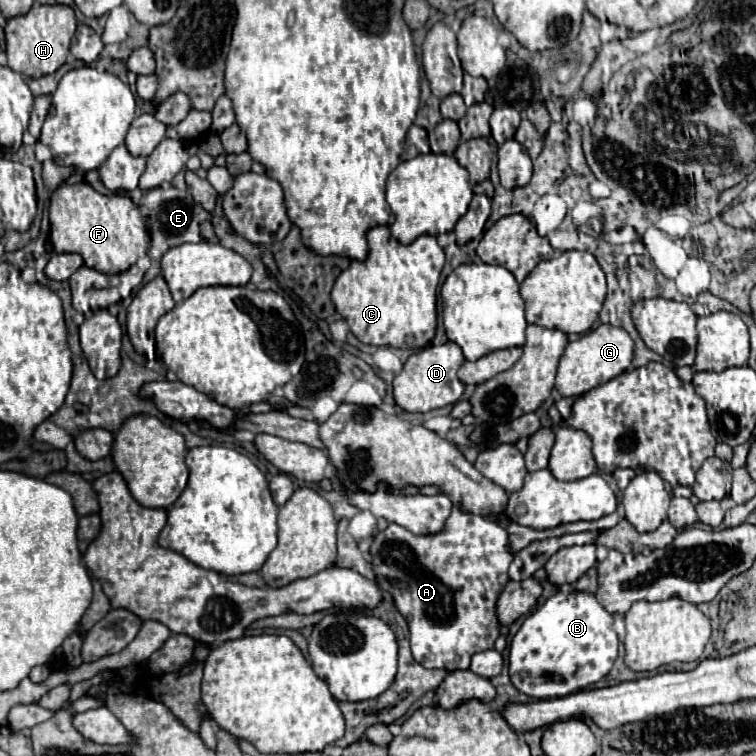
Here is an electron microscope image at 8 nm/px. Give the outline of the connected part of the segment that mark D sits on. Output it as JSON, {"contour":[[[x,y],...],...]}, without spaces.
{"contour":[[[447,341],[443,345],[429,345],[415,351],[405,361],[403,371],[393,379],[395,403],[409,413],[425,413],[457,403],[465,391],[465,385],[457,379],[457,369],[463,365],[463,361],[463,351],[453,341]]]}

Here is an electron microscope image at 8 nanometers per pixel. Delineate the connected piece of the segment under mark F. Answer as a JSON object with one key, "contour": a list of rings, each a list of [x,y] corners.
{"contour":[[[89,183],[61,185],[51,195],[50,238],[57,253],[79,253],[87,267],[107,275],[127,271],[149,249],[149,233],[137,205],[125,195],[101,195]]]}

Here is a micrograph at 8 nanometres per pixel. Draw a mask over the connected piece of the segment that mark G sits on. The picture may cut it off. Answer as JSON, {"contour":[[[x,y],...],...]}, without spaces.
{"contour":[[[599,325],[597,329],[581,335],[577,341],[567,343],[565,353],[559,361],[555,389],[563,397],[579,397],[589,389],[621,375],[633,361],[633,339],[621,327],[613,325]]]}

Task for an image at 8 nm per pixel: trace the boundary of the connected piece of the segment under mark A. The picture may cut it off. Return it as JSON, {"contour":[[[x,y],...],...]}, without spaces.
{"contour":[[[453,507],[441,533],[415,535],[397,523],[389,523],[385,531],[375,535],[369,551],[373,555],[373,571],[377,583],[385,593],[393,597],[395,607],[409,623],[411,651],[417,663],[445,671],[469,669],[471,655],[493,649],[493,643],[499,637],[495,601],[501,593],[501,587],[505,587],[509,581],[507,569],[513,561],[513,553],[509,553],[509,535],[503,527],[487,521],[481,515]]]}

